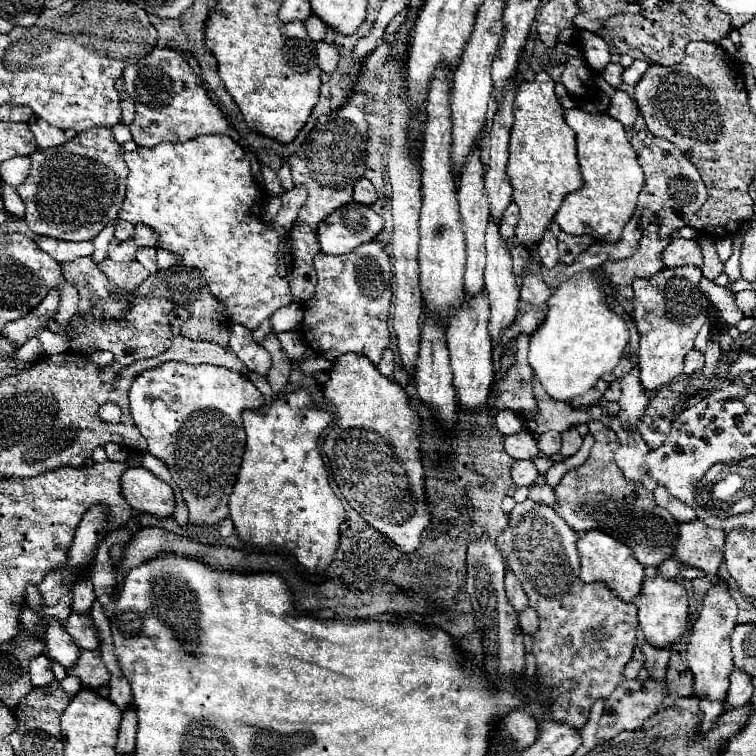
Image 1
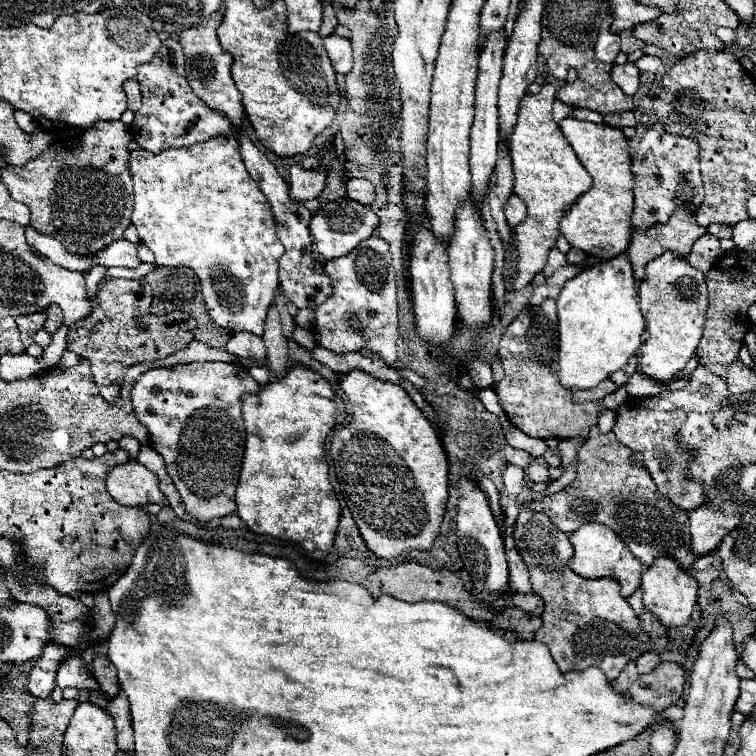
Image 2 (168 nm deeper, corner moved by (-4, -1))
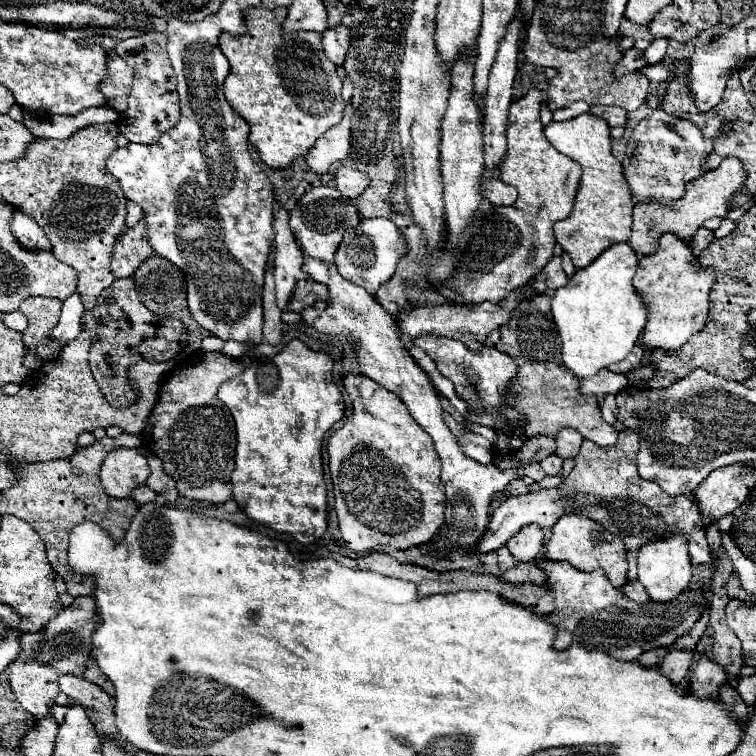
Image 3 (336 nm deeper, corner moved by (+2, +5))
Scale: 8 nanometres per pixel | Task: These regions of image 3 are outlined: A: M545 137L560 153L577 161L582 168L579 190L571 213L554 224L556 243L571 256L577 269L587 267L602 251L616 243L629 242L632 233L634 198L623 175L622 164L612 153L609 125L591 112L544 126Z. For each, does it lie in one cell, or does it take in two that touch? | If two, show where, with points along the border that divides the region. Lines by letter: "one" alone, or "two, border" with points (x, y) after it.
A: one

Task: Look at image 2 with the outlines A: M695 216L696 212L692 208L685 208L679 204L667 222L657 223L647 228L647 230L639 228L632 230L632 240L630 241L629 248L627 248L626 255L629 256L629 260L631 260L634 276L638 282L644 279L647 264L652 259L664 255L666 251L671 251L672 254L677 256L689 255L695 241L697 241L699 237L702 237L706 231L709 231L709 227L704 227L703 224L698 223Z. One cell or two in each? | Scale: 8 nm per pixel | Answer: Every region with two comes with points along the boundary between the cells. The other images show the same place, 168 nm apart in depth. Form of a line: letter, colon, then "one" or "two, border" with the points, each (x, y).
A: one

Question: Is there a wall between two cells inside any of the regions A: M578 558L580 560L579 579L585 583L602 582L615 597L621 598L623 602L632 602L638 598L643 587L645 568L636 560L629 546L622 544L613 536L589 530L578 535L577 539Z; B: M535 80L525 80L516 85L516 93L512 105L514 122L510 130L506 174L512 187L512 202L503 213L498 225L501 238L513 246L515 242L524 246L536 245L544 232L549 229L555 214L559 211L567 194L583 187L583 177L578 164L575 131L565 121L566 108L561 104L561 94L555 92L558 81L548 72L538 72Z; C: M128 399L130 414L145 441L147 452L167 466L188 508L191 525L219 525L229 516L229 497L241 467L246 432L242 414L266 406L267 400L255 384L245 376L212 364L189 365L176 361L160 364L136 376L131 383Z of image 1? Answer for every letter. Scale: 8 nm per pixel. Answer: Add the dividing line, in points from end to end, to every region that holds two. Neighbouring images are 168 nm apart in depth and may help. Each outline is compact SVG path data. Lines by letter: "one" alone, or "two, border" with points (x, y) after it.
A: one
B: two, border (513, 201), (518, 209), (518, 216), (513, 230), (516, 241)
C: one

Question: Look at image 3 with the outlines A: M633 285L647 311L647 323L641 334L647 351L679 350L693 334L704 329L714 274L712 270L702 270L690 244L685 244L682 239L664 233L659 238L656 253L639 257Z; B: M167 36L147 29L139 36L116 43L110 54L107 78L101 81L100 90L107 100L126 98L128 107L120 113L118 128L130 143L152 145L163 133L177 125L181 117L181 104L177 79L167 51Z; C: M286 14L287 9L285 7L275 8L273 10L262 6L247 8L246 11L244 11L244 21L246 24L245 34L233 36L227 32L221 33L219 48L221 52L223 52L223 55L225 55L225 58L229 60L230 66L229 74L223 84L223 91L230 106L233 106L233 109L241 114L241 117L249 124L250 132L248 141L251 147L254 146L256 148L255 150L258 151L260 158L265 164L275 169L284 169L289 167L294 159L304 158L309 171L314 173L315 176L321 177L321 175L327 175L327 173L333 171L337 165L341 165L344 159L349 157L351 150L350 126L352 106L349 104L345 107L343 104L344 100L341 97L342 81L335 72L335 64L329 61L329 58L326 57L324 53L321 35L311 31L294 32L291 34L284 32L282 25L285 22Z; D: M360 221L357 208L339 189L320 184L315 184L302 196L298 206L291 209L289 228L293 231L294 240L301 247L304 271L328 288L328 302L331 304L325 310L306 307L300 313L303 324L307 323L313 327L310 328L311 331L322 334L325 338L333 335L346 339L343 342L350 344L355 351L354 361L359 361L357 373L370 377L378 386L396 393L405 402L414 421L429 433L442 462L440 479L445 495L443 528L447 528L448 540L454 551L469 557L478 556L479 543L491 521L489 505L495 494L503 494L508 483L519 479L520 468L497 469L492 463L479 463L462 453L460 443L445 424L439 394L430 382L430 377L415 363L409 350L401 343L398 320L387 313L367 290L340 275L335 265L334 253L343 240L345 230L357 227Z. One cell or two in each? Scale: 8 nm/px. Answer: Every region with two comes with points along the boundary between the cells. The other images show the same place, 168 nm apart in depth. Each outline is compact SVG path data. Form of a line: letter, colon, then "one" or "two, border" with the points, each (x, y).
A: one
B: two, border (113, 52), (116, 52), (130, 66), (133, 72), (133, 82), (127, 98)
C: two, border (346, 107), (340, 120), (314, 143), (304, 158)
D: one

